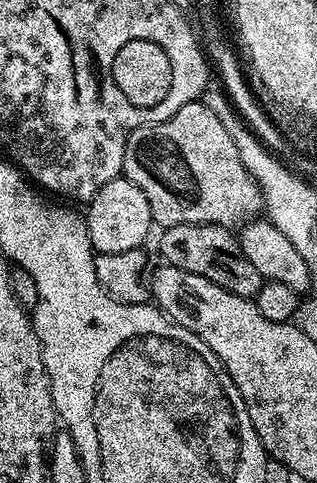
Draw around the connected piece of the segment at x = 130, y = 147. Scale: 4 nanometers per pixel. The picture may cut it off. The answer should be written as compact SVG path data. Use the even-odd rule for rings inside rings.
M200 100L178 108L178 112L166 120L132 131L124 139L122 174L142 188L150 204L153 223L160 228L174 224L214 224L236 228L245 220L255 219L259 215L256 213L265 209L260 185L242 164L242 156L238 156L230 132L226 132L222 120L218 120L214 111Z

